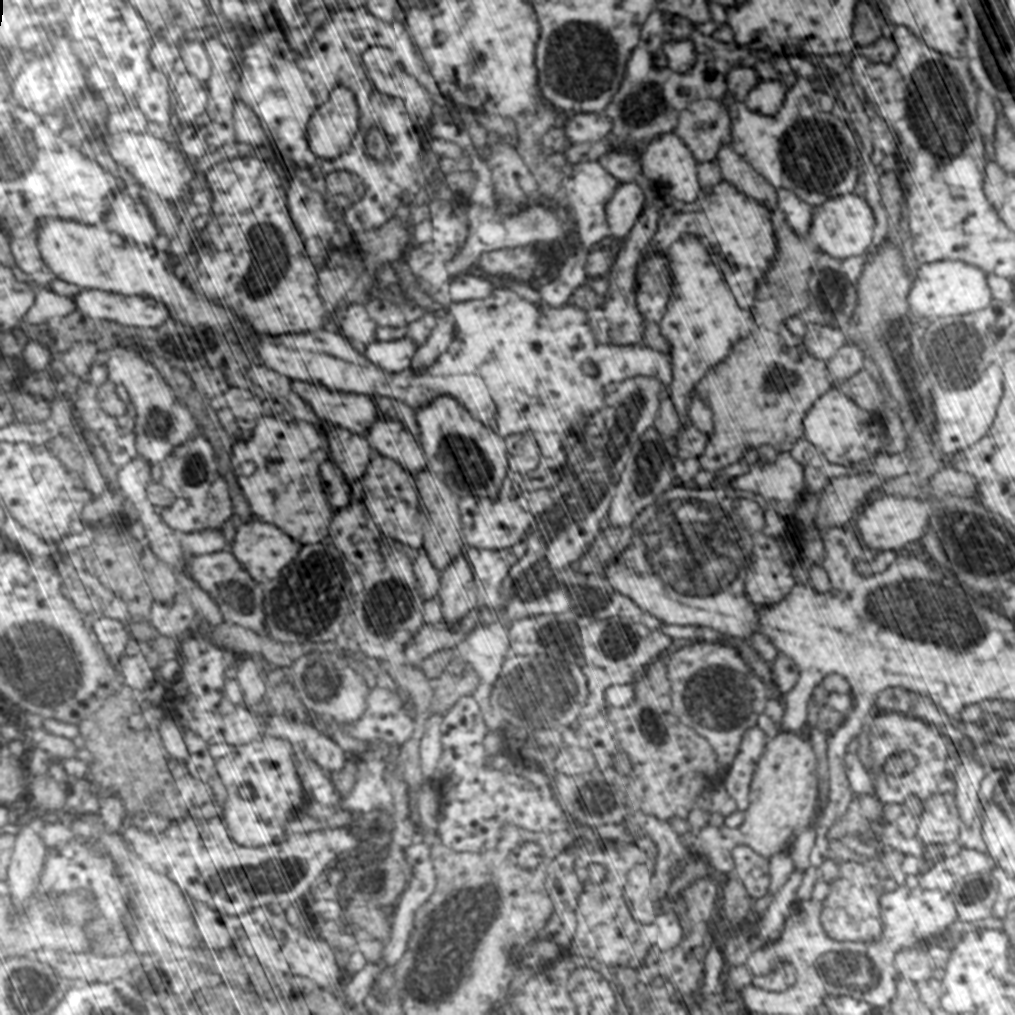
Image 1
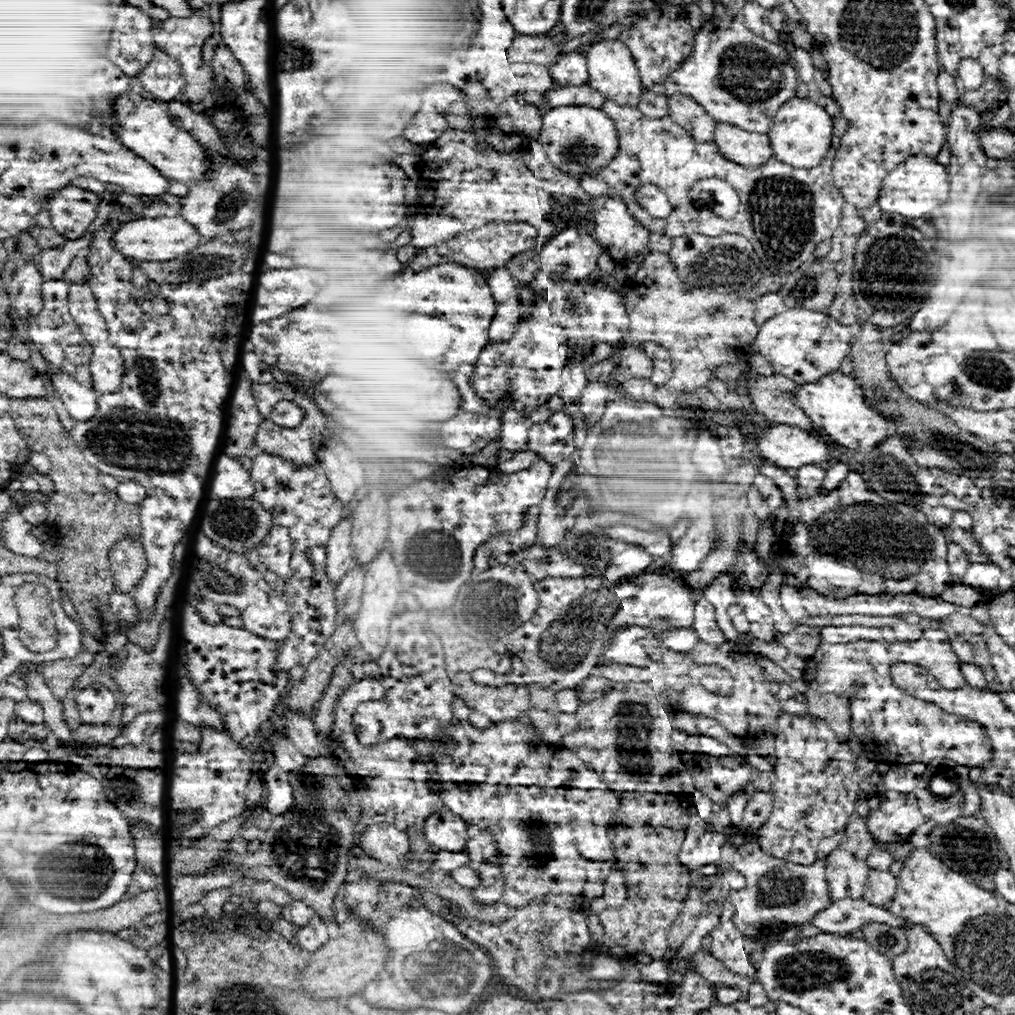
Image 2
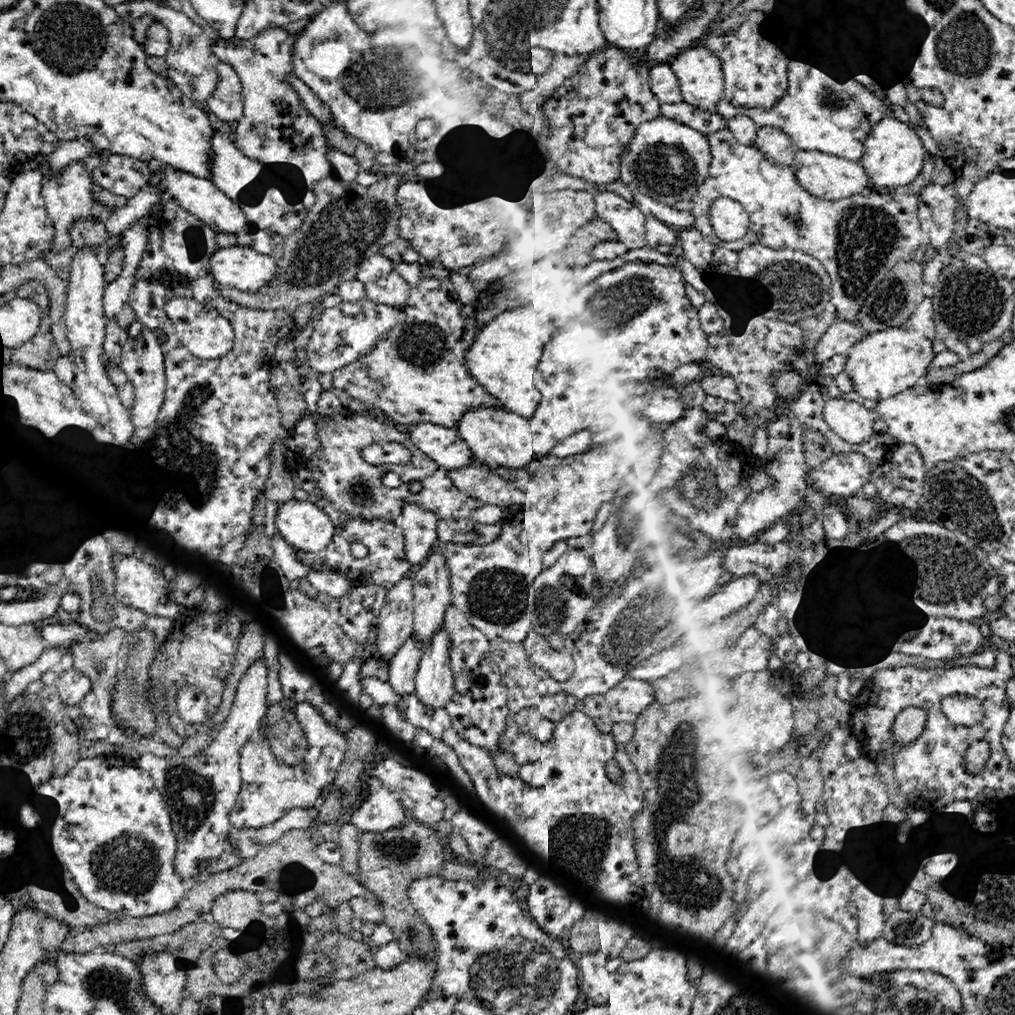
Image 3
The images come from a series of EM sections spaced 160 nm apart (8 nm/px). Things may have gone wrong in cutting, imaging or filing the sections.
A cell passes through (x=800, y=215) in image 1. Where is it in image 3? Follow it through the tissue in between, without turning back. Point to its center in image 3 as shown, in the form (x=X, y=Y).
(x=825, y=176)

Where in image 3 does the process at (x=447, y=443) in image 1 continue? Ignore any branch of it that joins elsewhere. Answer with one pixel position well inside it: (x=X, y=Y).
(x=505, y=441)

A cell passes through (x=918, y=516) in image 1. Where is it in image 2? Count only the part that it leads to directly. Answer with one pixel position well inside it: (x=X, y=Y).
(x=789, y=448)

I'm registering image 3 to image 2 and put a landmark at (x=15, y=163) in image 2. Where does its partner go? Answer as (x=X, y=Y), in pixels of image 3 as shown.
(x=78, y=181)

